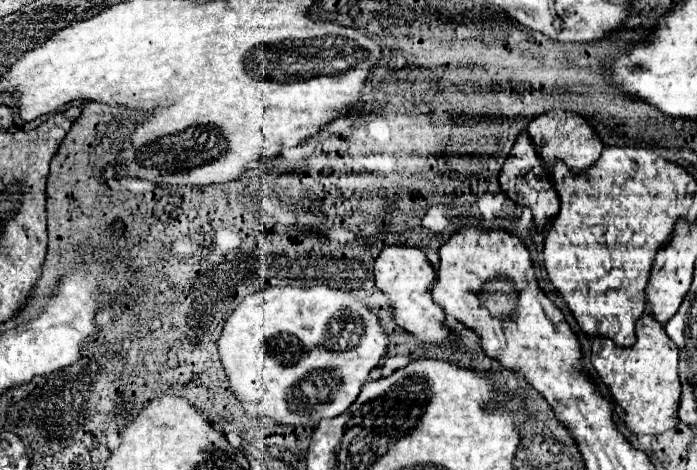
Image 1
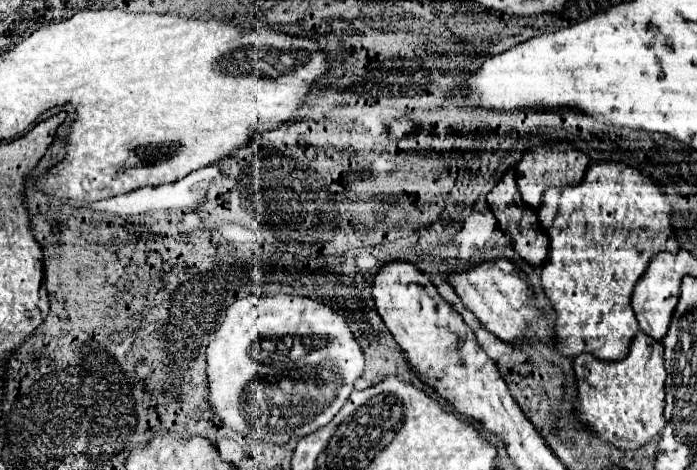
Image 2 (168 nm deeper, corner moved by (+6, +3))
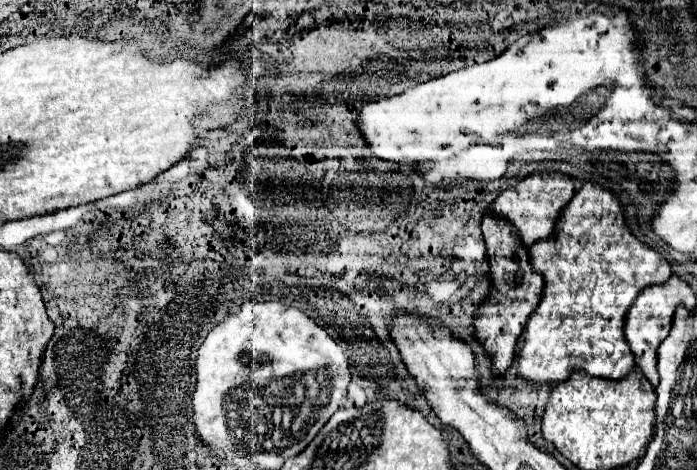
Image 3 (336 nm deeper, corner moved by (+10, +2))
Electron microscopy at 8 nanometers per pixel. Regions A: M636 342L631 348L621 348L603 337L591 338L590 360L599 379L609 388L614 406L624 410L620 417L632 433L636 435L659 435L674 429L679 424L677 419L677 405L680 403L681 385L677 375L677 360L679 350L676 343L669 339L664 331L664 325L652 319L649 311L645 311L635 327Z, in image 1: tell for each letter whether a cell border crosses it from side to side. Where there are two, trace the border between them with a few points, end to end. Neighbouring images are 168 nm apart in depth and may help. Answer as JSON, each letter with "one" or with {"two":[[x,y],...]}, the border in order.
{"A":"one"}

